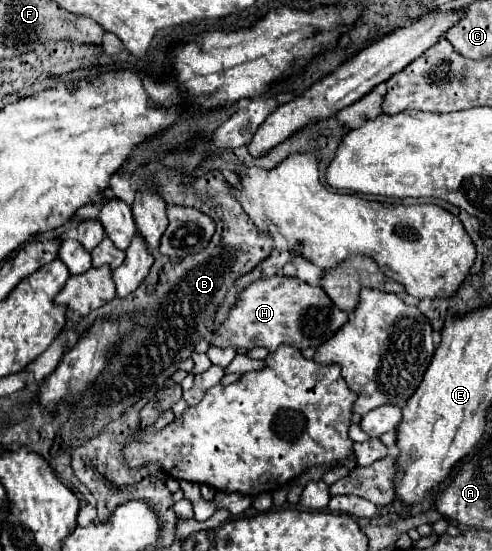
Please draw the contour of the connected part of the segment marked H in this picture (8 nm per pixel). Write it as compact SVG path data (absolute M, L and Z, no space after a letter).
M273 275L253 281L239 293L225 323L213 331L211 345L245 349L265 347L271 353L281 345L307 349L325 343L345 321L347 313L337 309L321 287L313 287L297 277Z

